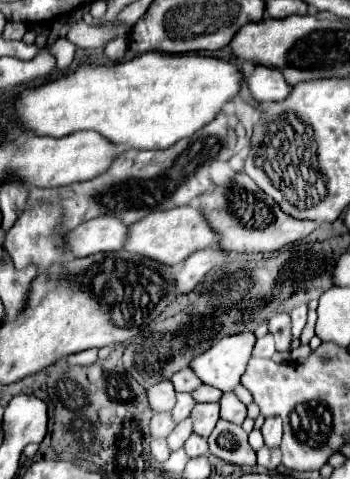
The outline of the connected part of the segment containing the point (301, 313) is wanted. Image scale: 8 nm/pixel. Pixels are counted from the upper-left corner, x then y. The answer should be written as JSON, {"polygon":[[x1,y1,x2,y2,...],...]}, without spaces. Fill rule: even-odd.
{"polygon":[[307,304,303,306,297,306,295,310,291,310,291,326,293,326,293,336,299,338,303,326,305,326,305,320,307,320]]}

